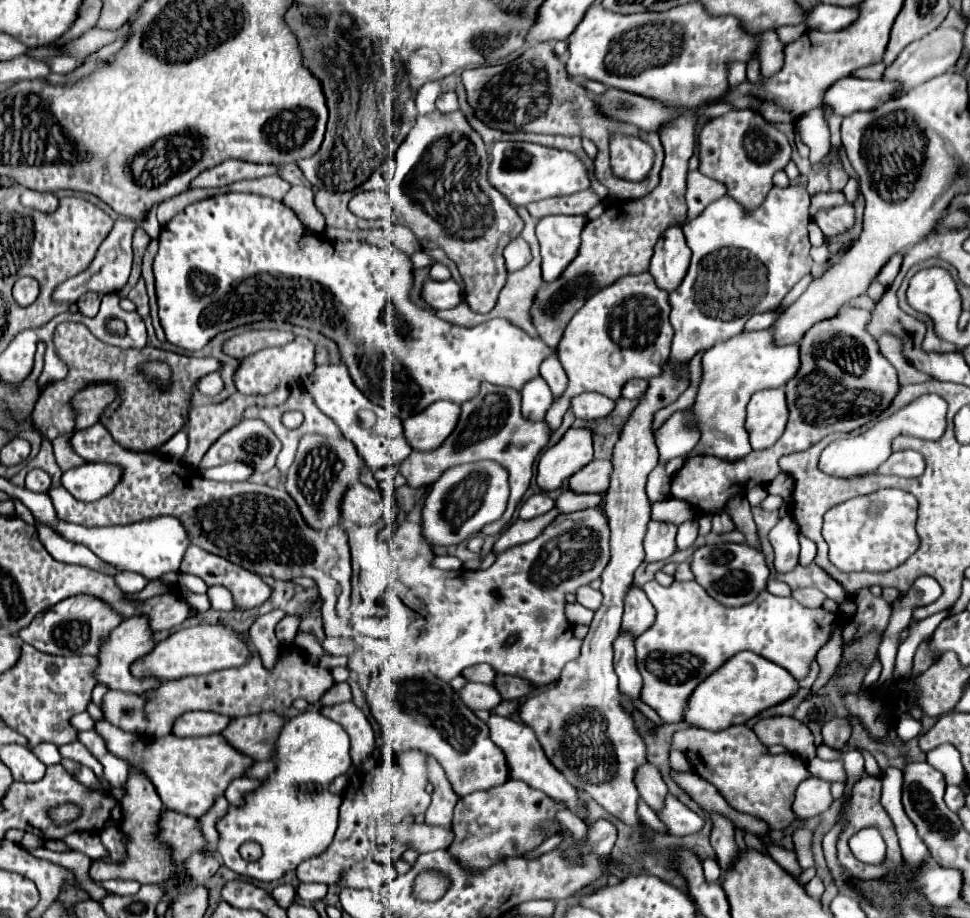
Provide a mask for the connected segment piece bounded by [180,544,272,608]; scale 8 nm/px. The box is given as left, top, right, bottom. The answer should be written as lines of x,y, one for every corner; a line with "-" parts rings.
190,544
190,548
186,550
186,556
182,558
182,564
180,564
180,572
200,576
208,586
212,586
212,584
222,584
222,586
226,586
226,588
232,592
236,604
242,606
242,608
260,606
260,604
266,602
266,600
270,598
270,594
272,594
272,588
270,588
258,574
254,574
254,572
250,572
250,570
246,570
246,568
242,568
242,566
236,566
236,564
232,564
232,562
220,558
220,556
214,556
214,554
206,552
206,550
202,550
202,548
194,546
194,544

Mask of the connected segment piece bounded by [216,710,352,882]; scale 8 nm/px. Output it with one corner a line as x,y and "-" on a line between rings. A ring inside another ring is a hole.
308,710
286,720
282,732
278,732
272,762
276,768
262,780
258,788
244,794
244,804
230,804
230,812
218,820
220,838
216,850
222,864
240,876
260,882
280,880
286,872
296,870
304,860
326,852
330,840
334,840
342,796
326,790
306,792
302,786
316,784
326,788
336,776
348,774
352,766
350,738
338,722
322,716
320,712
-
248,840
262,846
262,858
256,862
246,862
238,854
238,848

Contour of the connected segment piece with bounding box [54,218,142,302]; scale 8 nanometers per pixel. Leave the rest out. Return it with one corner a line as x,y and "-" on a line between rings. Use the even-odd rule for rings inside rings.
120,218
116,220
112,232
108,234
108,238
102,242
102,246
98,248
90,268
86,268
86,272
72,276
70,280
62,282
56,290
54,290
54,300
60,302
74,302
76,298
80,298
84,292
100,292
100,294
112,294
116,290
120,290
130,276
130,268
132,268
132,236
134,230
140,228
142,222
134,220
134,218

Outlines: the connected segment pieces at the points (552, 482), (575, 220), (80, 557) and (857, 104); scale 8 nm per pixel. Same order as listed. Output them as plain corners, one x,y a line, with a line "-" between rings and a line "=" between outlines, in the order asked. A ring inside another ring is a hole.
568,428
558,444
548,448
538,462
538,486
544,492
556,490
576,470
592,460
590,428
=
544,216
538,220
536,236
540,242
544,280
556,280
576,256
580,232
586,222
586,216
=
36,526
36,530
40,534
40,540
42,540
44,548
48,550
48,554
54,560
64,562
64,564
88,566
92,570
98,570
98,572
104,572
104,574
110,574
110,576
114,576
118,572
110,564
102,562
90,548
86,548
82,544
76,544
76,542
68,542
62,536
58,536
56,532
52,532
50,528
46,528
46,526
=
846,76
826,90
826,96
822,96
822,108
832,110
836,116
850,116
860,110
874,110
882,100
888,100
894,88
894,82
860,80
854,76

